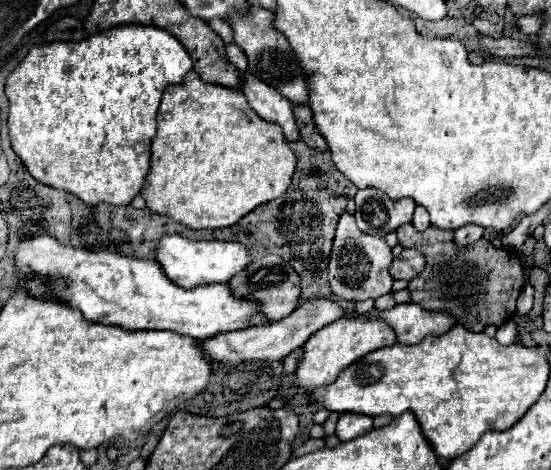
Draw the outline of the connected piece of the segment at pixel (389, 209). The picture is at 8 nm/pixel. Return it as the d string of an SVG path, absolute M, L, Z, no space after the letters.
M362 188L354 196L356 200L356 222L362 232L370 232L372 236L386 236L394 232L398 226L412 220L412 212L416 208L412 198L392 200L384 192L376 188Z

